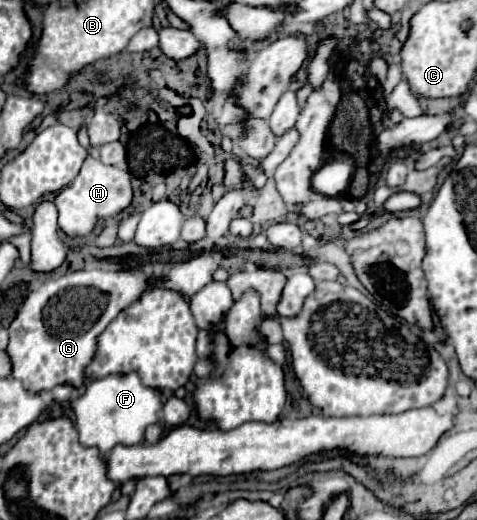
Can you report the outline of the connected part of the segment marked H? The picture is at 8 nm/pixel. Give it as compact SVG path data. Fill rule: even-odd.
M87 156L79 176L63 188L63 192L55 194L55 206L59 210L59 230L69 238L75 236L89 236L101 218L115 218L117 214L125 212L133 204L133 188L131 188L131 174L117 166L103 164L97 158Z

